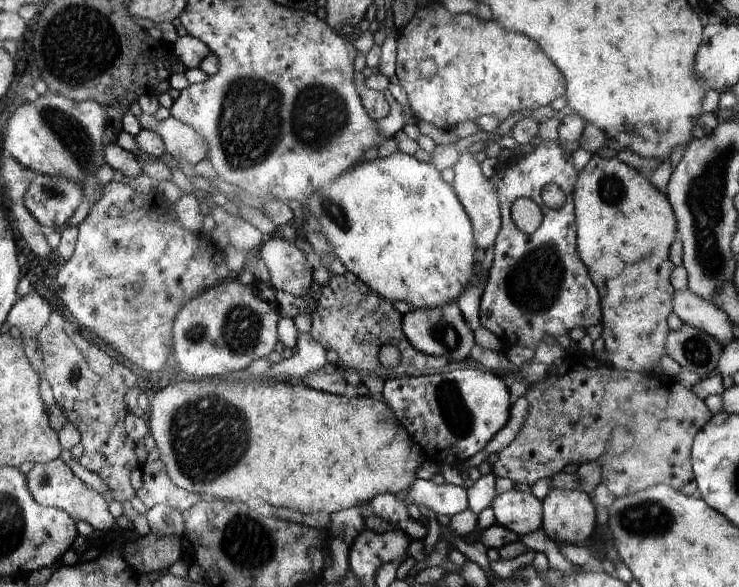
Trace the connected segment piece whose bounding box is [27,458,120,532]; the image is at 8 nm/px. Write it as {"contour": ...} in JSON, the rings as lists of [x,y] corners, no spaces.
{"contour":[[[62,458],[48,462],[48,464],[35,464],[34,468],[28,472],[27,478],[30,493],[35,502],[44,507],[66,510],[74,521],[88,522],[94,532],[107,531],[116,523],[120,523],[110,514],[109,499],[104,498],[80,480]]]}

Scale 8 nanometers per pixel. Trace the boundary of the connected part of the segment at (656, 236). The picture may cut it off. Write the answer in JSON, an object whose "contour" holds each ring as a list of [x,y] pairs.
{"contour":[[[592,155],[586,167],[577,173],[573,193],[578,256],[598,290],[602,314],[602,338],[606,343],[608,365],[617,370],[664,375],[660,360],[665,355],[664,342],[669,328],[667,318],[675,292],[670,283],[674,264],[668,258],[670,246],[676,240],[677,226],[670,202],[663,190],[658,190],[639,172],[616,158],[604,159]]]}

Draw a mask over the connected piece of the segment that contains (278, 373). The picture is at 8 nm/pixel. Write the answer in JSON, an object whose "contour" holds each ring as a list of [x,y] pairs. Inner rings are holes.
{"contour":[[[299,333],[297,340],[297,352],[289,359],[282,359],[280,363],[272,363],[272,368],[269,374],[261,378],[270,376],[276,378],[279,382],[291,382],[296,378],[300,380],[304,378],[308,372],[320,371],[328,368],[327,351],[319,342],[316,342],[310,333]]]}

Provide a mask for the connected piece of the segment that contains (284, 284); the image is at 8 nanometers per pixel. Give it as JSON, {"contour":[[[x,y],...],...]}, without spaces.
{"contour":[[[266,237],[261,246],[260,256],[270,273],[269,286],[275,292],[282,290],[284,293],[291,294],[294,297],[302,297],[310,292],[312,284],[315,283],[313,278],[314,267],[308,264],[306,255],[295,246],[293,241],[288,242],[280,238]]]}

